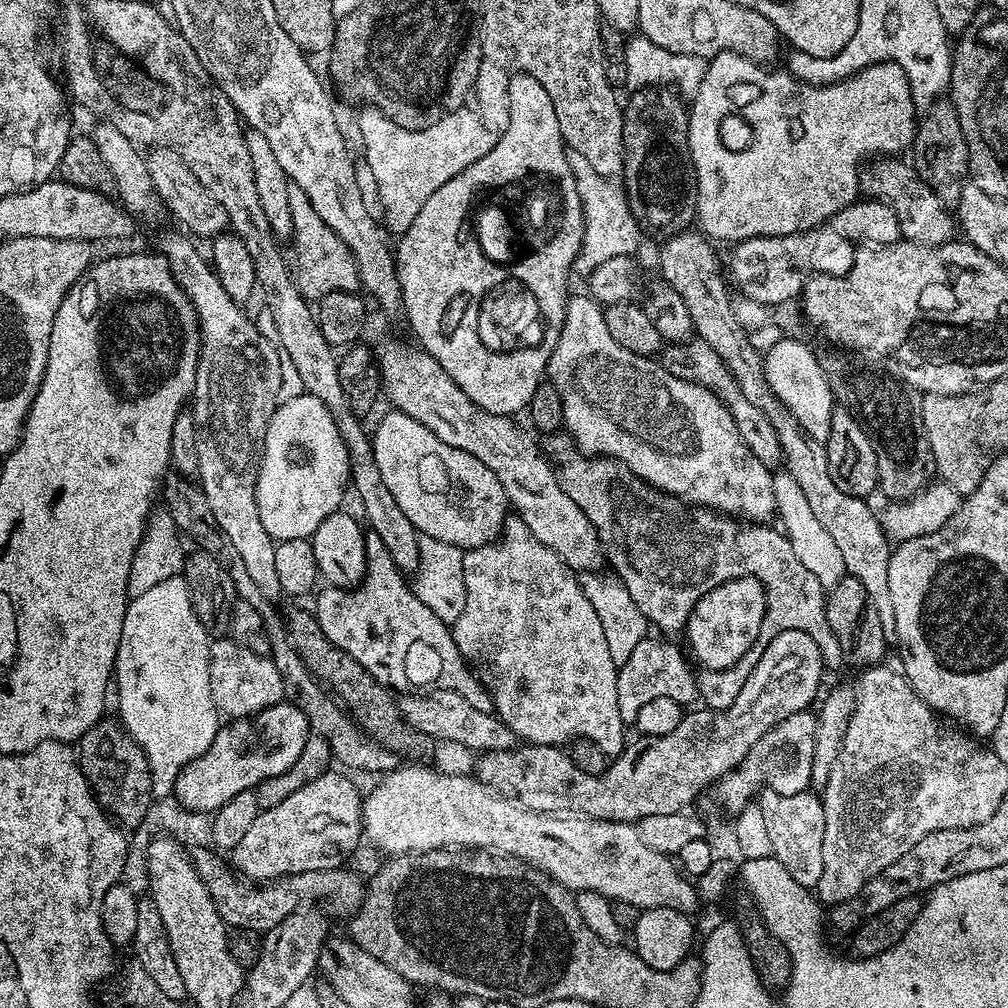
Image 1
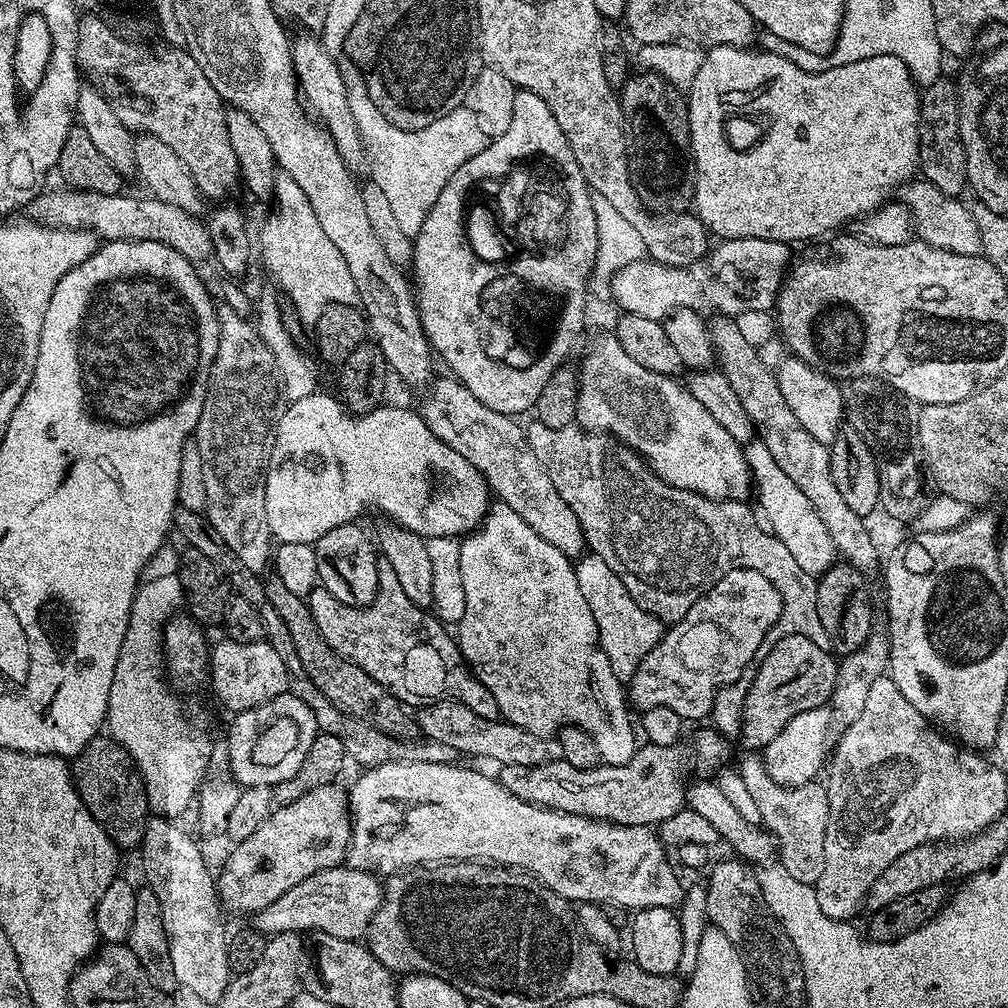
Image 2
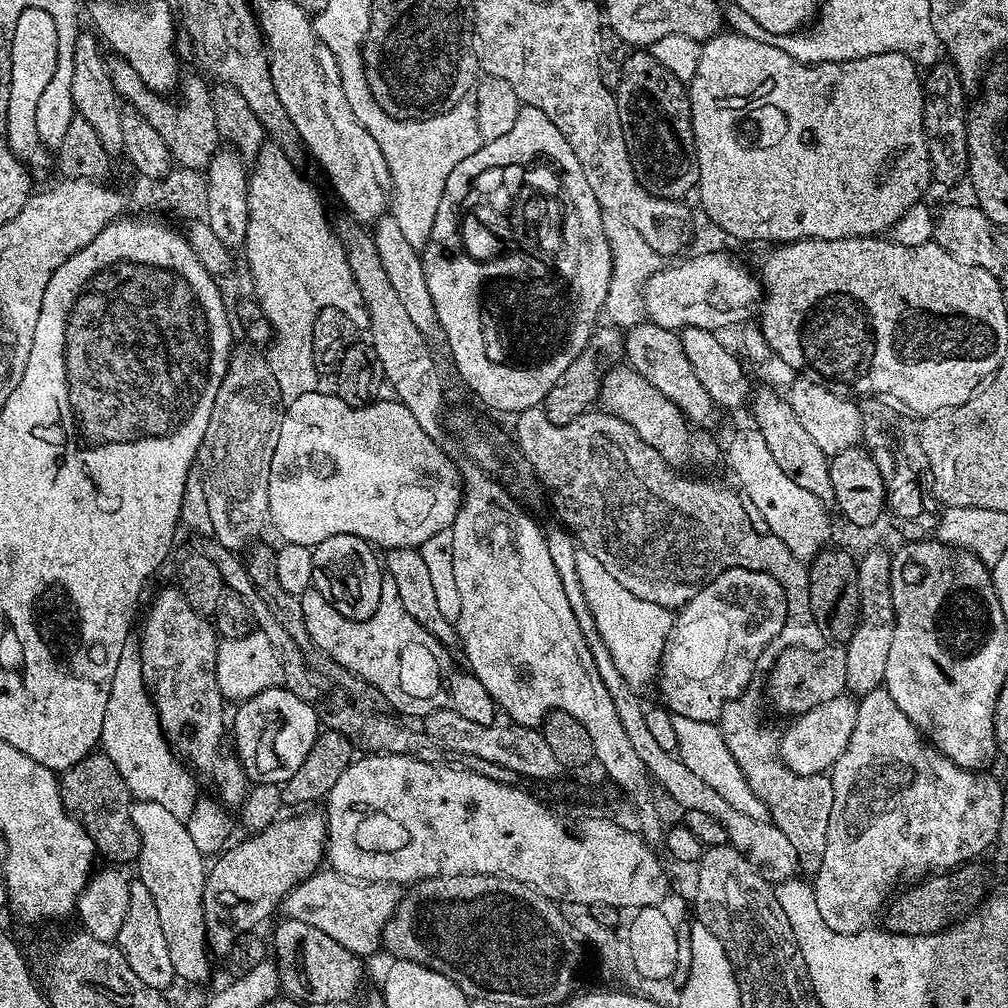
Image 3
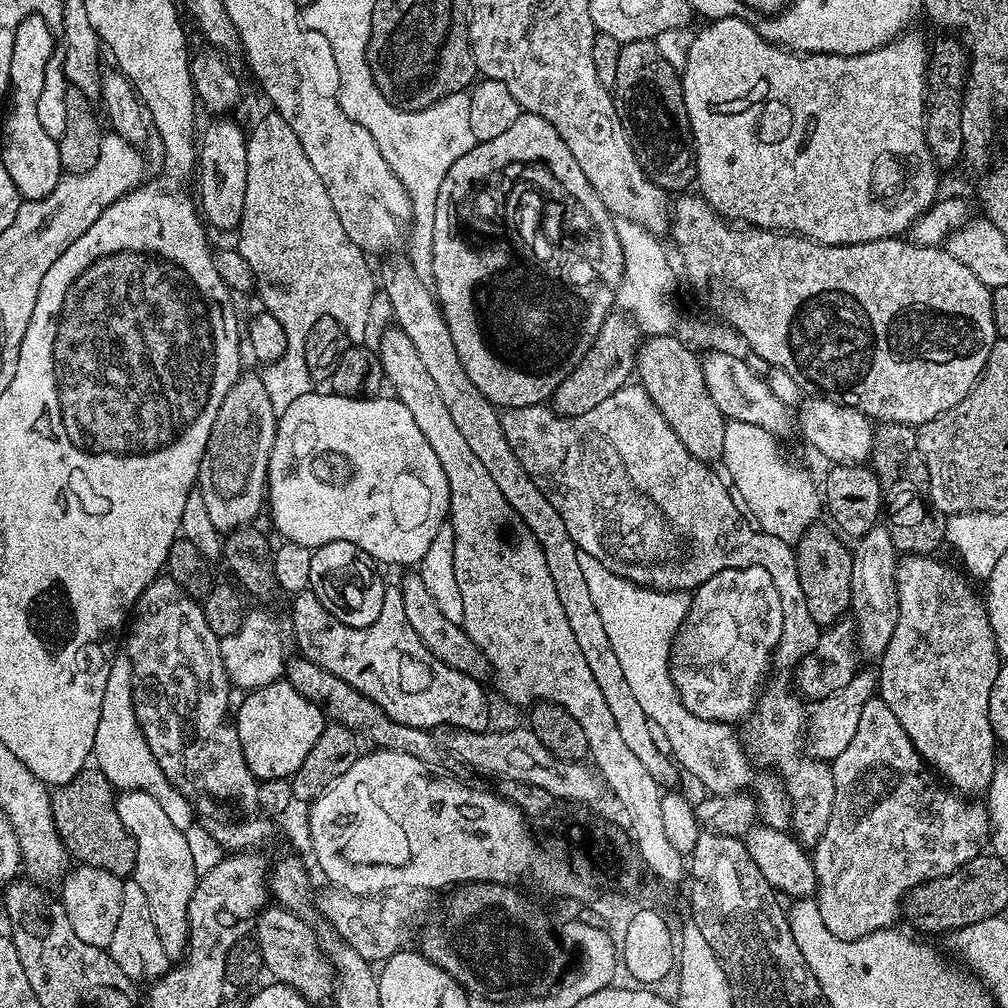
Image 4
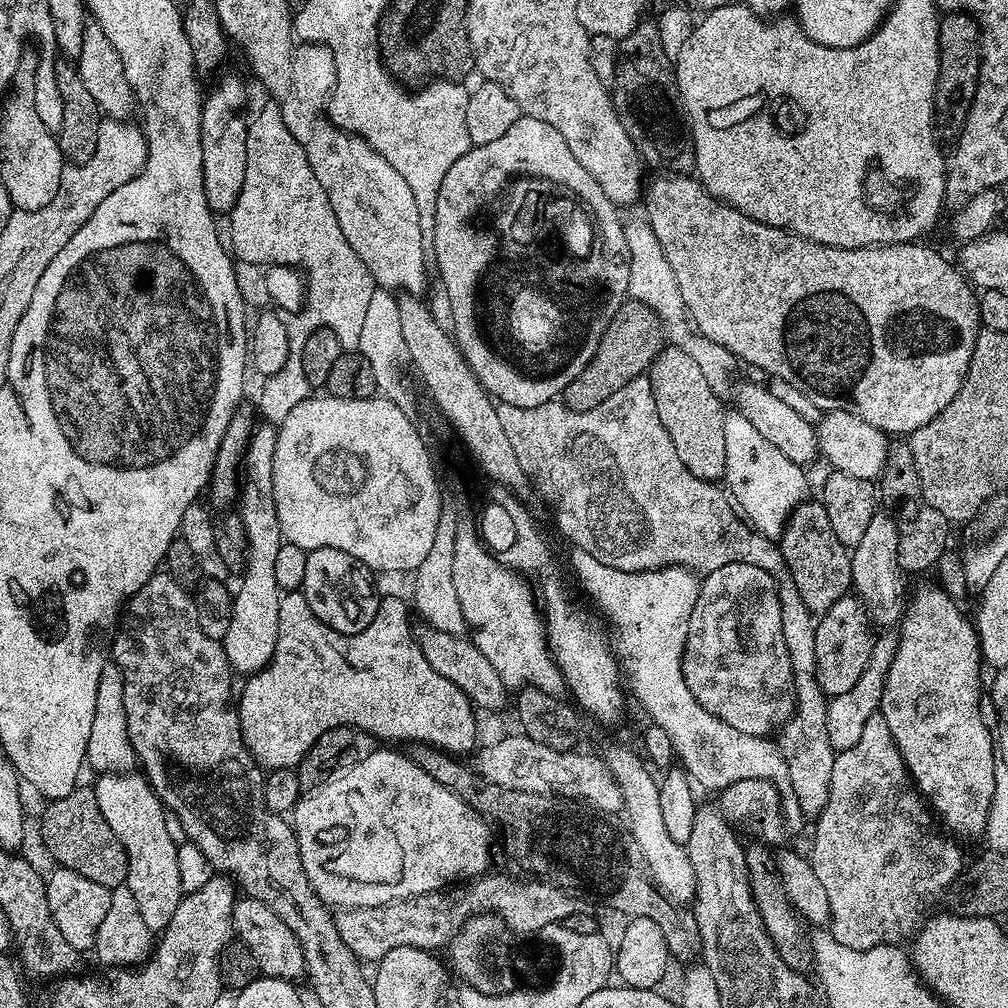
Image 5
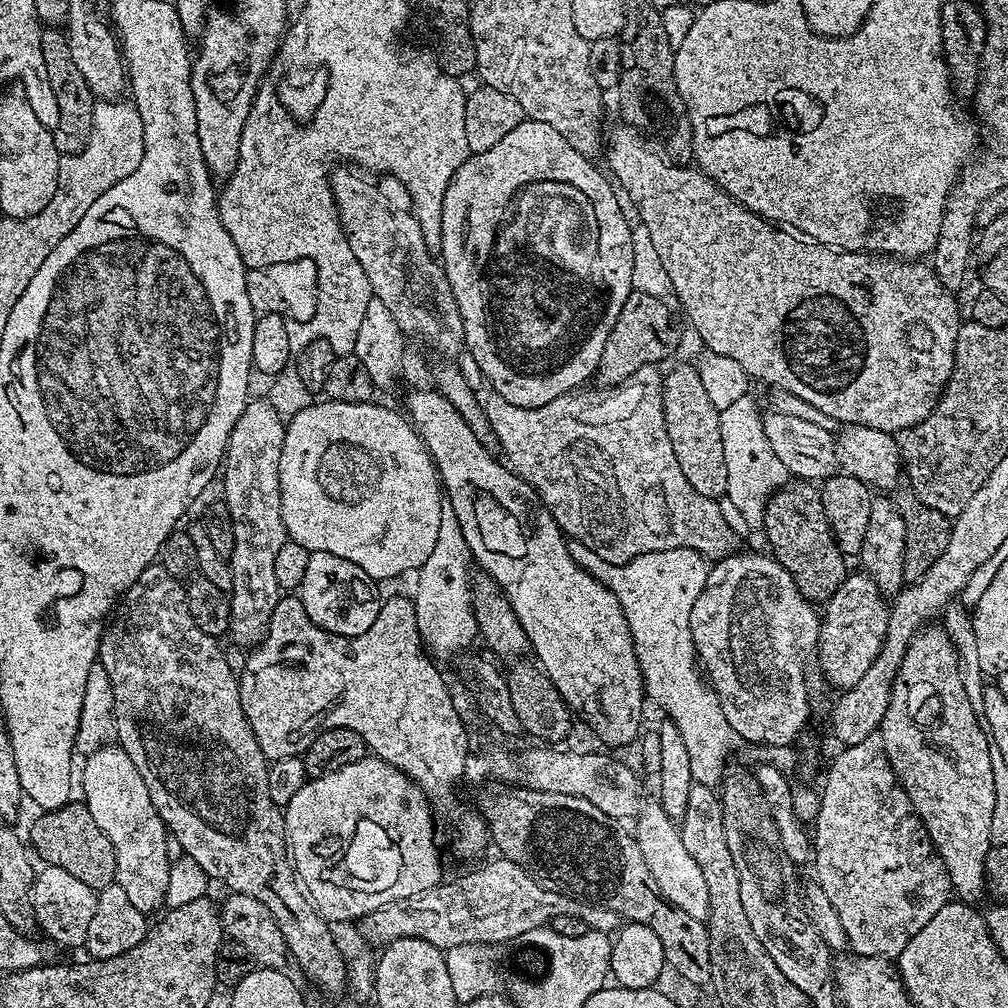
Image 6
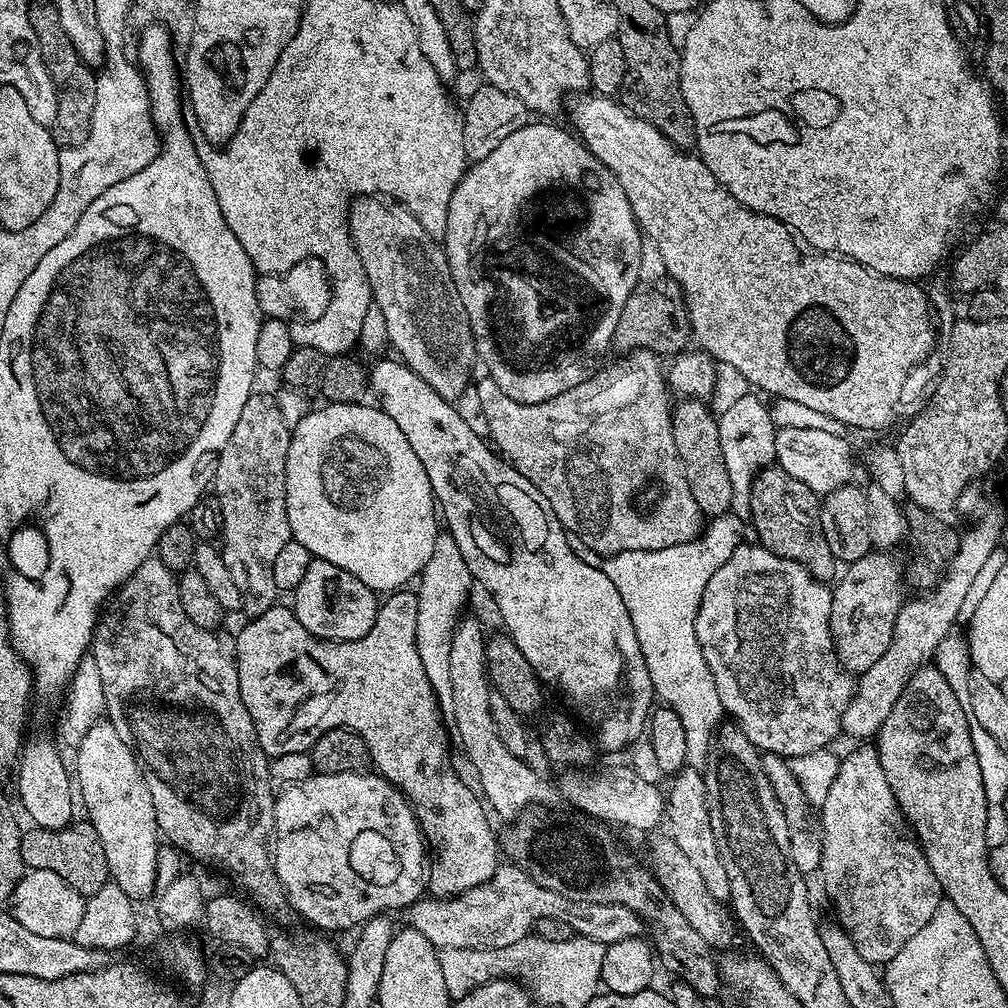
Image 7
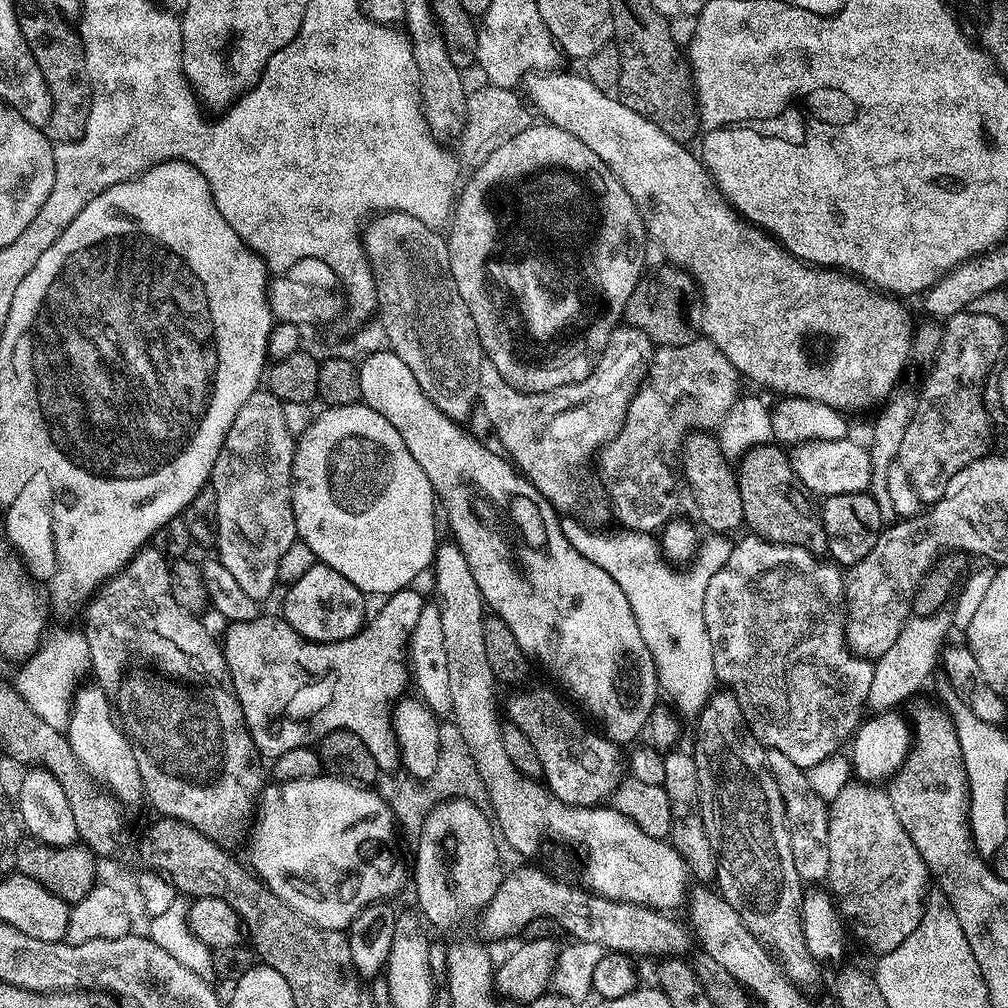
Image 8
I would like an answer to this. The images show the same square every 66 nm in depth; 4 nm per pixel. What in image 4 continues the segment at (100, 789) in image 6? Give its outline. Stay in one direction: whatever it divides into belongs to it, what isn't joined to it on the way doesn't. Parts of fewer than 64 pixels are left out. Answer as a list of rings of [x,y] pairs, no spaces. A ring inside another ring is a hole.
[[[121,791],[116,797],[116,809],[118,818],[122,818],[122,826],[130,830],[136,843],[138,858],[134,878],[146,894],[150,915],[162,938],[162,950],[166,950],[169,961],[179,961],[188,947],[188,911],[198,879],[185,832],[170,822],[166,810],[149,793]]]

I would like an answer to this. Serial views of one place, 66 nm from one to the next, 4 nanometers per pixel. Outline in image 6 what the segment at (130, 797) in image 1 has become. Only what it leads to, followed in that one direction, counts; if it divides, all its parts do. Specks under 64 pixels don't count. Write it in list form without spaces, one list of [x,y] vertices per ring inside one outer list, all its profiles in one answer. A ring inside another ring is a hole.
[[[69,802],[53,812],[40,814],[28,836],[26,832],[26,840],[31,851],[44,859],[45,865],[67,870],[74,878],[86,882],[86,886],[99,890],[116,882],[114,846],[110,846],[110,838],[98,830],[98,822],[90,818],[90,810],[82,802]]]

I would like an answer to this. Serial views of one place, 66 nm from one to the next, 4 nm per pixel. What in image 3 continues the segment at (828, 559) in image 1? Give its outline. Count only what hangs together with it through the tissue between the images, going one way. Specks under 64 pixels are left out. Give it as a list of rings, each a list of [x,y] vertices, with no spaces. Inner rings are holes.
[[[748,426],[745,432],[736,432],[726,444],[726,460],[736,475],[739,491],[743,499],[750,505],[753,513],[760,512],[764,519],[763,527],[790,550],[801,562],[811,561],[813,556],[829,543],[832,536],[832,524],[828,521],[825,501],[814,498],[810,490],[802,490],[794,478],[786,474],[786,470],[778,467],[770,454],[770,446],[766,446],[766,438],[754,426]]]

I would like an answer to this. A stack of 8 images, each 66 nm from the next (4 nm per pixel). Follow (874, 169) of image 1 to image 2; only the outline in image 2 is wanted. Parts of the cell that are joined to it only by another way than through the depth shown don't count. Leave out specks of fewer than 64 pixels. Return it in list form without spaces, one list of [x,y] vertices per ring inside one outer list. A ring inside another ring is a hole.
[[[913,178],[900,185],[898,200],[912,215],[915,235],[923,244],[929,244],[938,250],[950,250],[954,254],[981,255],[982,238],[978,234],[976,220],[972,217],[972,208],[964,205],[963,199],[942,194],[942,190],[938,190],[938,186],[929,180]]]

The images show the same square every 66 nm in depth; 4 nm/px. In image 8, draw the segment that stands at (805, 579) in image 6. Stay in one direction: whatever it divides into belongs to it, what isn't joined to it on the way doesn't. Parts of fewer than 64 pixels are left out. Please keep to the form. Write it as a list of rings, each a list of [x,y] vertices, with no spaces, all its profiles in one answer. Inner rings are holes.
[[[769,442],[760,444],[759,447],[744,453],[738,462],[736,485],[742,494],[742,514],[749,533],[775,544],[789,544],[805,548],[818,557],[823,557],[827,553],[826,530],[820,517],[820,508],[818,504],[815,504],[817,501],[814,499],[813,493],[809,492],[808,487],[798,478],[798,474],[794,474],[789,453],[783,447]]]

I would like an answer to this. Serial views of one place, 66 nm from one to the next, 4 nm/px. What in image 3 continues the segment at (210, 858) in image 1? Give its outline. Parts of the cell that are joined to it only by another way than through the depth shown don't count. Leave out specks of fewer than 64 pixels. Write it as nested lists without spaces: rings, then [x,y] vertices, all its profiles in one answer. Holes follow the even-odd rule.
[[[317,870],[314,875],[306,878],[284,895],[282,912],[289,920],[306,922],[306,926],[314,926],[322,930],[322,934],[330,934],[330,938],[334,938],[338,946],[346,946],[346,950],[350,950],[355,956],[369,958],[368,956],[374,955],[376,951],[378,953],[381,951],[384,927],[386,922],[390,922],[394,910],[399,906],[401,895],[401,889],[394,884],[370,884],[350,880],[346,876],[341,876],[339,872]]]

